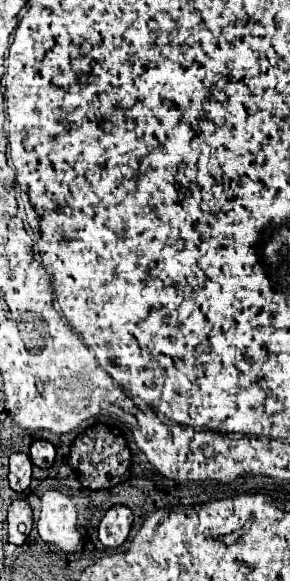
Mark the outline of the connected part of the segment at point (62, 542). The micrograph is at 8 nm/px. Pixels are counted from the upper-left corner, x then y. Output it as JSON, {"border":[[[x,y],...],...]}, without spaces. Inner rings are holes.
{"border":[[[46,490],[42,494],[42,510],[36,528],[44,542],[52,542],[56,550],[62,552],[74,552],[80,542],[76,530],[76,508],[60,490]]]}

